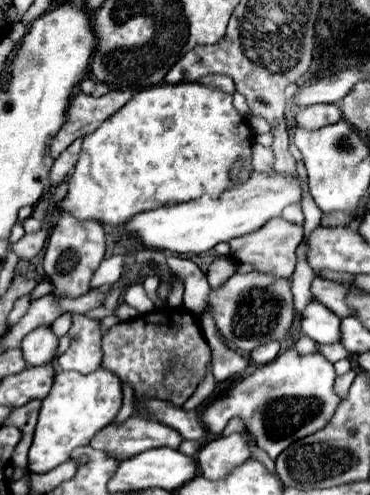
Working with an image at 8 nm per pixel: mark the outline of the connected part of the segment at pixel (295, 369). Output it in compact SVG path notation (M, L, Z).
M289 348L283 354L279 354L273 362L269 362L267 366L259 366L253 374L237 380L235 386L233 384L227 392L213 399L203 411L203 424L207 426L207 432L211 432L211 436L219 436L225 424L233 416L239 416L247 430L251 432L251 436L255 438L255 444L259 444L259 448L265 450L269 458L275 460L295 440L301 440L303 436L309 436L315 430L321 430L331 420L331 414L335 414L341 402L341 398L335 394L335 378L337 378L335 368L325 356L321 354L301 356L297 354L297 350Z

